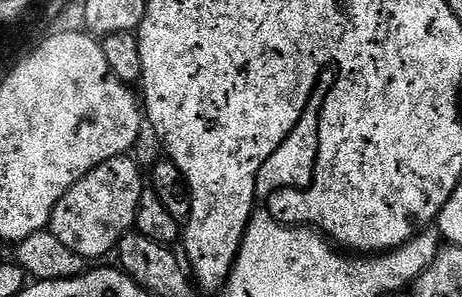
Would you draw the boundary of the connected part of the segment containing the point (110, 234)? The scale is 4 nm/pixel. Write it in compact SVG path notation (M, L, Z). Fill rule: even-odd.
M130 154L117 156L96 166L96 170L80 178L80 182L76 182L76 186L72 186L60 202L56 202L48 231L60 238L68 250L76 250L76 254L86 257L87 261L98 262L101 256L109 252L111 255L122 237L135 227L134 219L144 187L144 172L138 169L132 157Z

